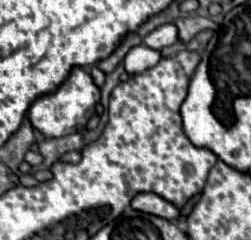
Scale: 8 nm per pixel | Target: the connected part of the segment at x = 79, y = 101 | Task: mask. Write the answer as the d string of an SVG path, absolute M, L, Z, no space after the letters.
M74 67L70 71L70 75L66 77L66 81L58 87L56 93L42 95L30 105L28 119L30 119L32 127L38 129L42 135L64 137L64 135L70 135L70 133L78 131L88 121L88 117L94 111L98 101L100 101L100 89L94 85L90 73L84 71L82 67Z

